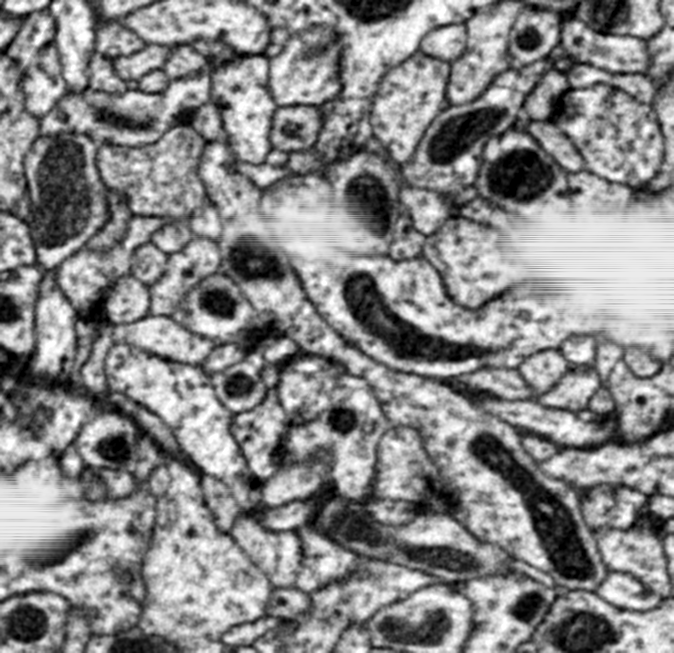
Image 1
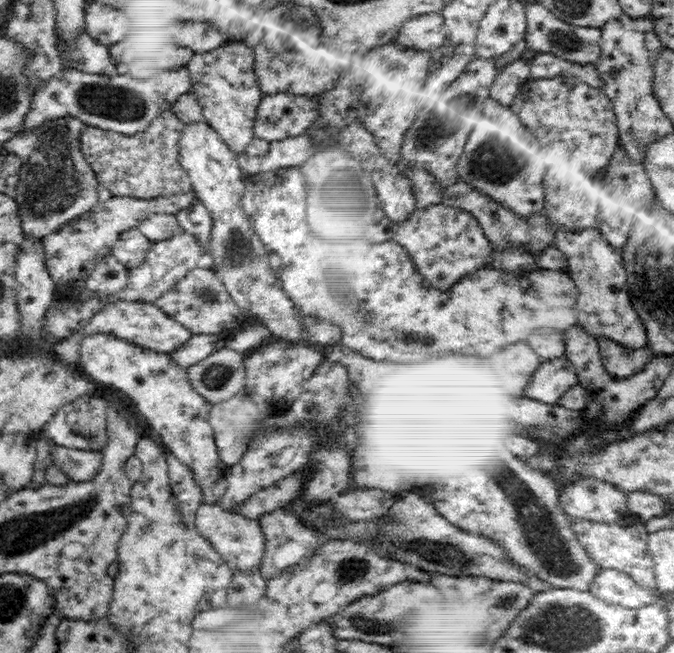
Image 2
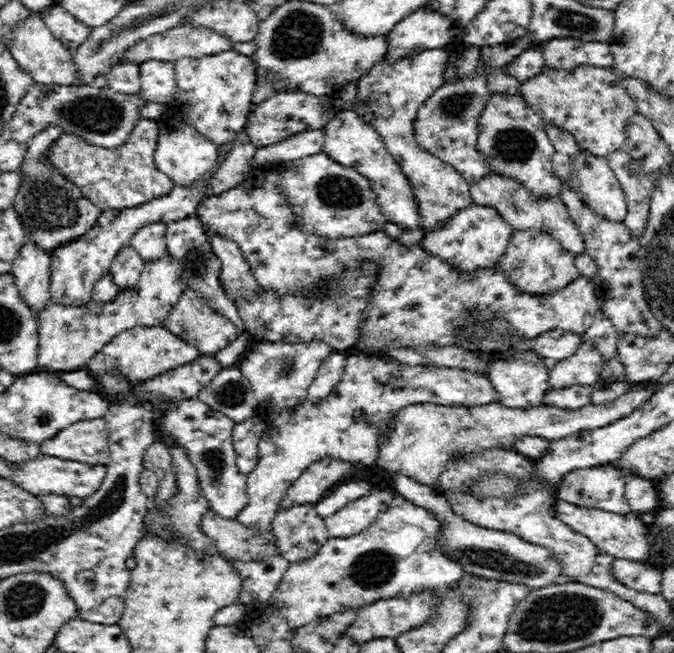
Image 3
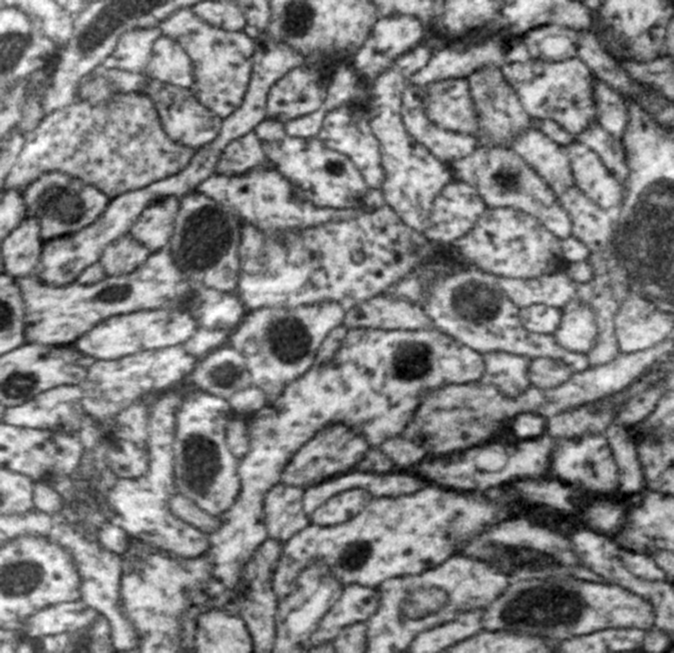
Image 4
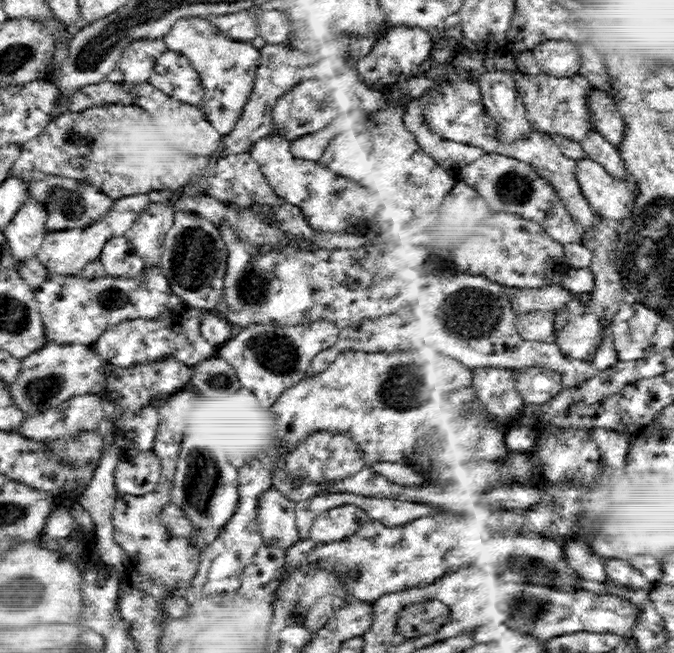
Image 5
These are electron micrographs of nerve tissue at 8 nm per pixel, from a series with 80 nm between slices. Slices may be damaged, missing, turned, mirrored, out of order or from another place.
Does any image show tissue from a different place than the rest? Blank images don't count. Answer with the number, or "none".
none

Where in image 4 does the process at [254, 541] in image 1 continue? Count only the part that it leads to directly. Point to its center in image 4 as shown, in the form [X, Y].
[179, 504]

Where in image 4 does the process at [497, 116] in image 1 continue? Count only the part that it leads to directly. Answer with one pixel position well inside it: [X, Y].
[447, 146]

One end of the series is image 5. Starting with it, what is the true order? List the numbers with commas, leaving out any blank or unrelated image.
5, 4, 3, 2, 1

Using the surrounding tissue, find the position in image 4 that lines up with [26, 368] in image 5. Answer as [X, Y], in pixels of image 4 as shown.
[7, 363]

